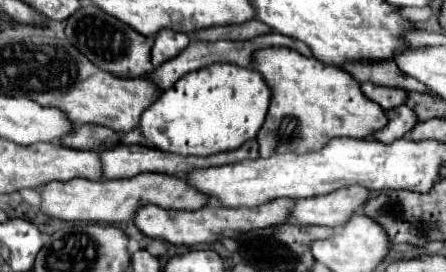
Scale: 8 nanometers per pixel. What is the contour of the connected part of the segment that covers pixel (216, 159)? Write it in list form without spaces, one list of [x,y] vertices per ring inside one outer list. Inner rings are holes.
[[[255,140],[245,142],[243,146],[239,146],[237,150],[229,150],[229,152],[219,152],[215,156],[177,156],[177,154],[169,154],[169,152],[161,152],[155,148],[147,148],[147,146],[125,146],[119,144],[115,148],[107,148],[99,152],[101,158],[101,166],[103,166],[103,178],[131,178],[143,172],[161,172],[161,174],[171,174],[171,176],[185,176],[189,170],[193,168],[209,168],[209,166],[221,166],[221,164],[233,164],[233,162],[241,162],[245,158],[257,158],[259,156],[259,146]]]

